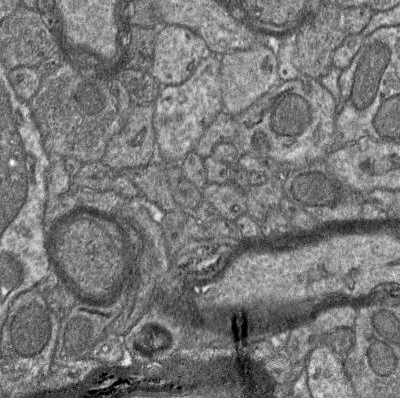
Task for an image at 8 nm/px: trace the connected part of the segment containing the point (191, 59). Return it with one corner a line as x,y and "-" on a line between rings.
162,25
157,30
153,62
147,72
161,86
180,85
209,53
204,39
189,28

